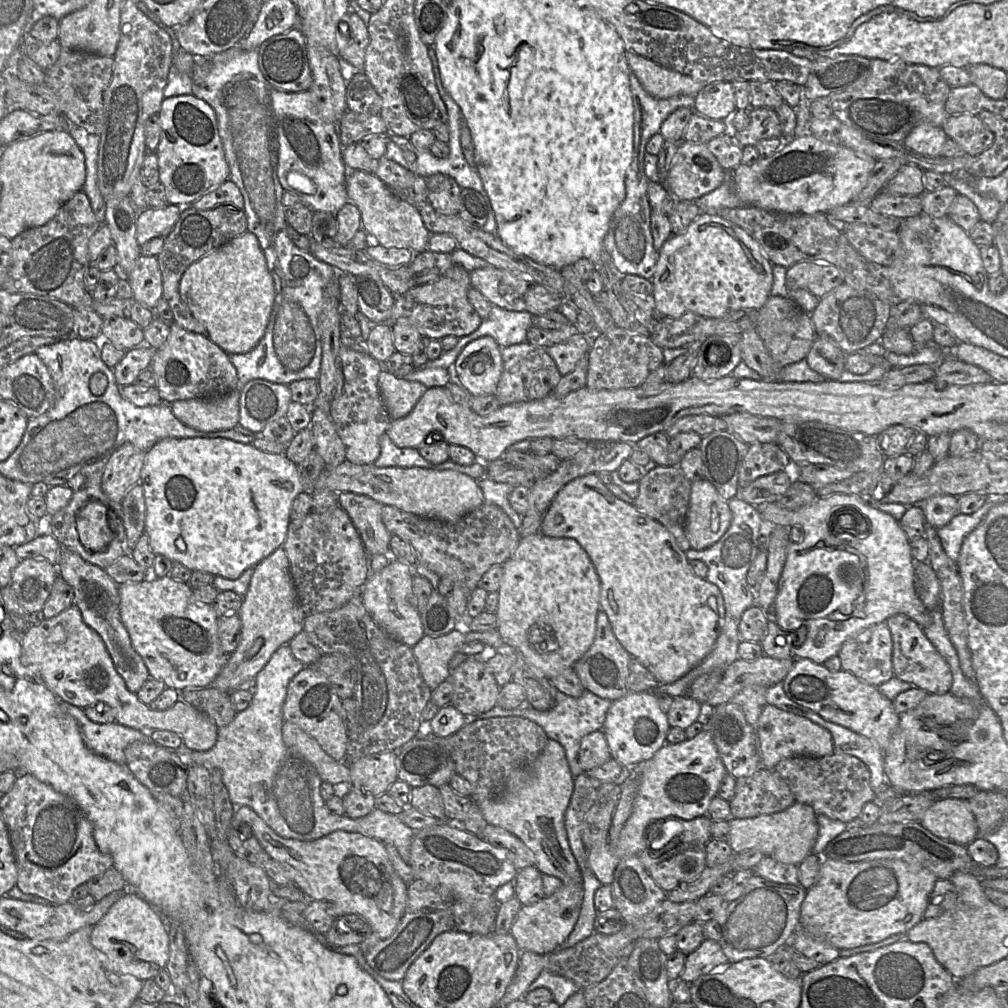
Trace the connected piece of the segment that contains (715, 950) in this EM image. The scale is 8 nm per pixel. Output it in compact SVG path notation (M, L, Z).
M705 939L696 950L687 955L680 979L691 984L700 976L720 972L730 964L720 944Z

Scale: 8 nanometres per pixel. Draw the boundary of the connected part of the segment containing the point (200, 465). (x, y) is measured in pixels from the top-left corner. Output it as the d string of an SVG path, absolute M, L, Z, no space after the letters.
M165 438L157 442L147 452L141 470L140 483L146 503L145 532L149 536L149 546L155 555L163 555L173 562L180 562L191 571L207 572L227 579L236 580L243 572L255 567L262 560L283 546L288 535L292 504L296 496L304 492L298 465L285 454L261 451L251 443L240 443L226 438Z

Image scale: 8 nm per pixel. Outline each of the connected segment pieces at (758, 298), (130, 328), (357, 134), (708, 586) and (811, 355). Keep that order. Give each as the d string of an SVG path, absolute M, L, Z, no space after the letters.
M701 212L683 234L673 234L658 251L651 301L657 316L670 318L687 312L720 318L740 310L759 310L770 297L772 268L760 244L744 229L718 213Z
M112 317L103 319L101 338L124 351L135 348L144 341L143 329L133 321Z
M347 110L338 125L342 147L359 142L367 135L387 135L388 128L379 115L367 115Z
M592 473L578 477L563 486L543 516L539 532L548 537L573 538L583 547L599 577L600 608L606 613L614 635L623 648L654 675L659 684L670 684L680 679L700 664L712 651L723 627L725 617L724 600L719 588L705 578L700 578L692 572L685 552L681 550L674 536L662 524L639 512L632 504L626 503L616 497L606 485L602 483L597 474Z
M816 334L805 358L809 367L825 380L838 381L844 371L846 353L828 335Z

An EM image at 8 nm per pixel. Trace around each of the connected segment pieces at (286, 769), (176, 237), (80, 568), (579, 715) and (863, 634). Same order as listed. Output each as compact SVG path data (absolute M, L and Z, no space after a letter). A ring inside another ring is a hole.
M282 645L255 677L250 705L236 713L227 726L218 728L216 744L207 751L196 751L181 745L172 750L187 766L197 764L207 769L219 768L233 804L234 813L241 806L252 808L278 835L301 841L312 841L334 831L360 833L392 844L408 864L415 831L399 815L374 808L366 816L352 819L337 815L326 806L320 793L322 779L314 766L294 755L282 738L282 707L291 679L306 665L298 660L289 645Z
M216 207L208 210L189 208L182 211L171 232L165 237L163 249L157 256L162 275L163 299L173 313L173 322L184 329L209 338L208 330L193 316L179 292L180 280L188 267L215 251L230 240L247 231L247 219L243 210L233 207Z
M66 547L62 548L58 570L59 575L72 586L73 604L80 609L85 623L102 637L126 687L129 691L137 693L150 679L150 674L142 657L133 647L130 635L121 620L119 585L106 573L105 569L86 562L79 554Z
M586 689L577 698L568 696L560 691L555 691L555 706L550 710L537 710L526 700L517 708L510 710L496 705L491 710L480 714L478 718L517 716L535 722L544 730L548 738L559 742L564 748L570 772L573 777L576 777L584 772L578 762L581 739L591 732L602 730L606 713L611 703L612 701L601 698Z
M882 622L853 634L843 643L837 656L843 670L878 687L894 676L892 651L890 629Z

